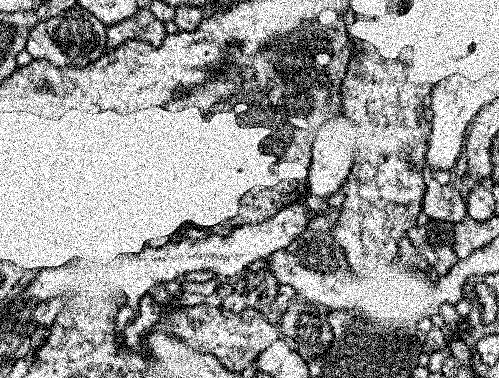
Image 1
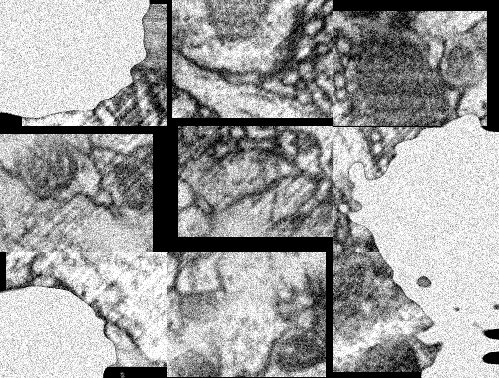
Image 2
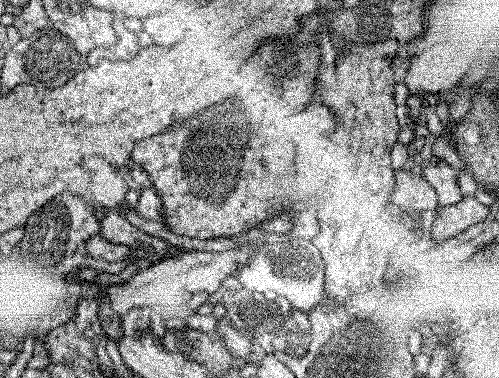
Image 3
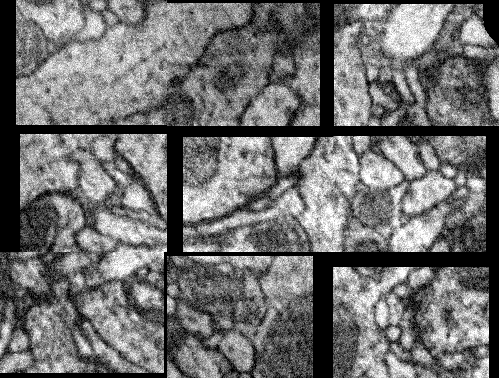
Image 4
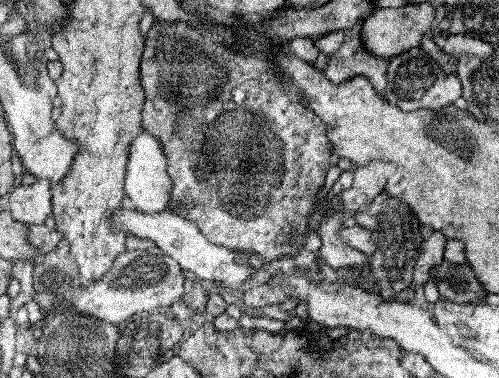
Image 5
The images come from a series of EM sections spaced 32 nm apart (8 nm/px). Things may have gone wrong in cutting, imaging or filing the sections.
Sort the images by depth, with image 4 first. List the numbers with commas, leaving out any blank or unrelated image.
4, 3, 2, 1, 5

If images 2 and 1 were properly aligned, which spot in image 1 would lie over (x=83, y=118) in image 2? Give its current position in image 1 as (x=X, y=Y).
(x=47, y=366)

